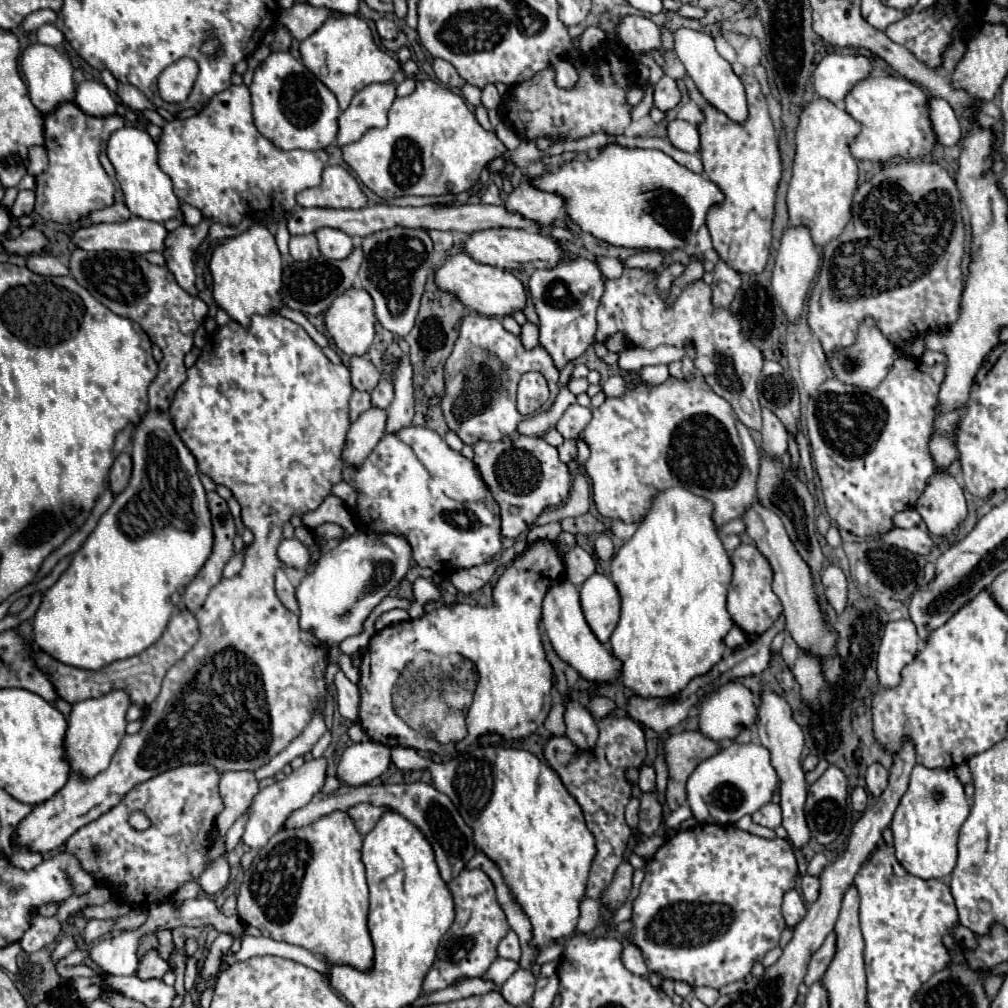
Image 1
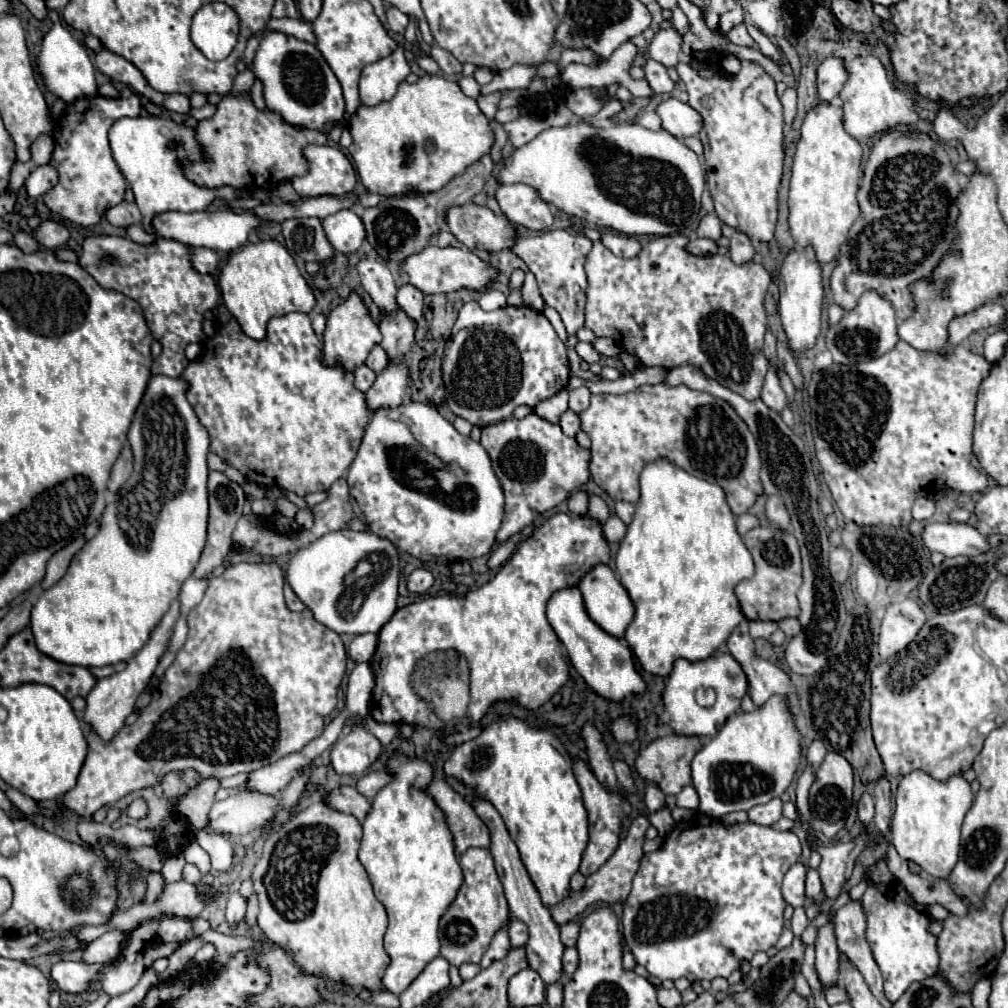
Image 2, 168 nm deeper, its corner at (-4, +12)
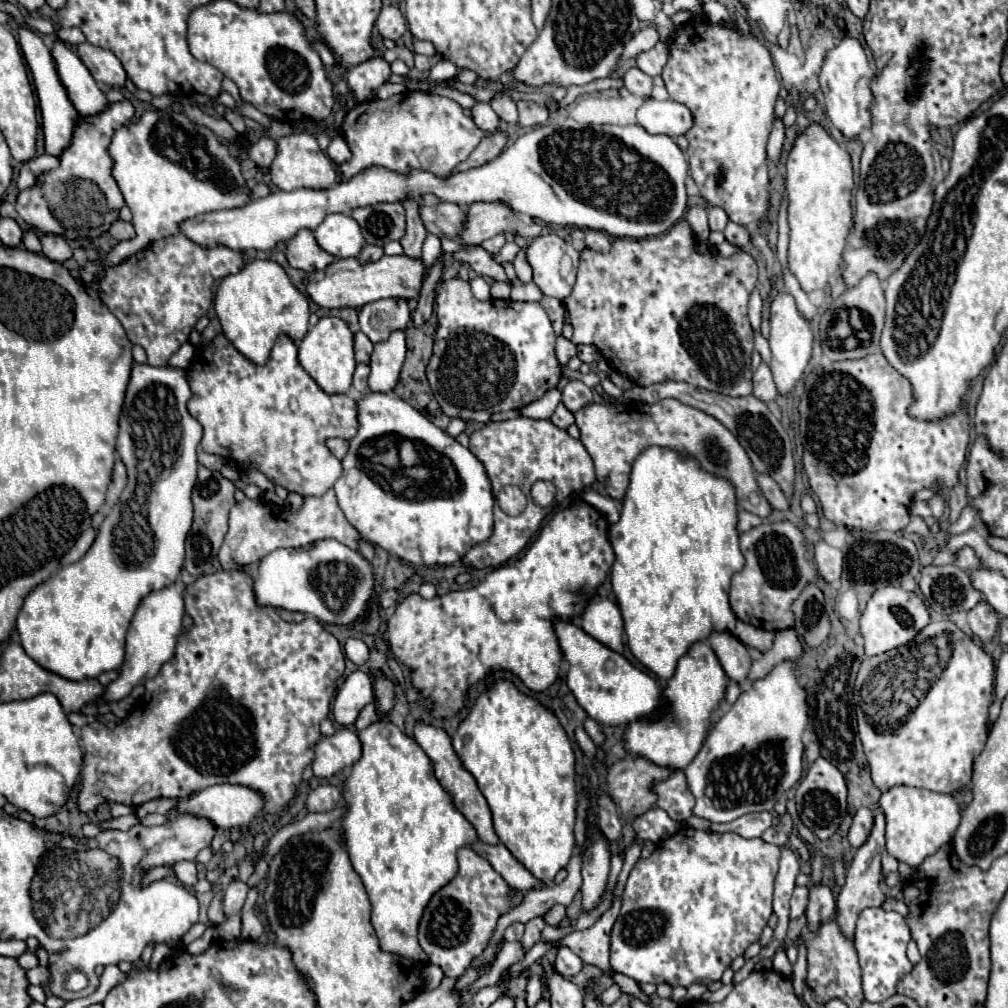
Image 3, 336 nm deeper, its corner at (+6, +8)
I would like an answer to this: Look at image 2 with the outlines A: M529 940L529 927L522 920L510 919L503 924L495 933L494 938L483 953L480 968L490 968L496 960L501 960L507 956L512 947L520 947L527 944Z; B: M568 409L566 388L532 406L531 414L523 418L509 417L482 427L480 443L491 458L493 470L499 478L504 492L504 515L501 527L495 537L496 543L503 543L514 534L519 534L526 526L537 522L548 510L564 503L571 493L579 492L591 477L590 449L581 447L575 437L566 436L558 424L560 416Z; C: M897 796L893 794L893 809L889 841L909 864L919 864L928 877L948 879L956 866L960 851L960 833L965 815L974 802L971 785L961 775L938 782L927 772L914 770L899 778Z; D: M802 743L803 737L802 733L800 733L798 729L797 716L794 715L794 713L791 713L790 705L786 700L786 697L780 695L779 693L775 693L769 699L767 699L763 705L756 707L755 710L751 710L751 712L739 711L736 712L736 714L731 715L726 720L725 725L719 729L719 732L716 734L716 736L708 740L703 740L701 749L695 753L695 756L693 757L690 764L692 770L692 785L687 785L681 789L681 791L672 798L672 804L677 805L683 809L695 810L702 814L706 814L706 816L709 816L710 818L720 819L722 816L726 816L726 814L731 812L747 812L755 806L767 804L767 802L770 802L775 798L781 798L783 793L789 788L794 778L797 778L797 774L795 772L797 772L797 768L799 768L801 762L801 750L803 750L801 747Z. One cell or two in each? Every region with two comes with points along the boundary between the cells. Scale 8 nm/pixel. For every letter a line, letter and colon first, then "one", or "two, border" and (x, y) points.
A: two, border (512, 919), (507, 928), (508, 938), (512, 946)
B: two, border (532, 412), (544, 419), (557, 423)
C: one
D: two, border (693, 785), (699, 799), (698, 811)

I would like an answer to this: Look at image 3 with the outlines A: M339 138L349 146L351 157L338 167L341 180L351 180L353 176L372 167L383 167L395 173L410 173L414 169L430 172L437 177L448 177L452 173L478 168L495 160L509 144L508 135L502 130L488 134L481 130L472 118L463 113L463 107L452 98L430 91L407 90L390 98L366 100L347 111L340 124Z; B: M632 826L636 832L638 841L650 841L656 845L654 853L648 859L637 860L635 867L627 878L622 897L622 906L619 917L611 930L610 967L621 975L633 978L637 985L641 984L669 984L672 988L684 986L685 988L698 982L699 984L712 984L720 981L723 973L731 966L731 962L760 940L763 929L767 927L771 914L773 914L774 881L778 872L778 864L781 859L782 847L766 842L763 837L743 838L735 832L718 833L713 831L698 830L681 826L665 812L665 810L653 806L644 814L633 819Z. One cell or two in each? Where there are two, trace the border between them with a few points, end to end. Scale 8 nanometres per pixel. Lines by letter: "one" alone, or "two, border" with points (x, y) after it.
A: two, border (488, 135), (469, 154), (452, 172)
B: two, border (681, 826), (668, 837), (656, 845)

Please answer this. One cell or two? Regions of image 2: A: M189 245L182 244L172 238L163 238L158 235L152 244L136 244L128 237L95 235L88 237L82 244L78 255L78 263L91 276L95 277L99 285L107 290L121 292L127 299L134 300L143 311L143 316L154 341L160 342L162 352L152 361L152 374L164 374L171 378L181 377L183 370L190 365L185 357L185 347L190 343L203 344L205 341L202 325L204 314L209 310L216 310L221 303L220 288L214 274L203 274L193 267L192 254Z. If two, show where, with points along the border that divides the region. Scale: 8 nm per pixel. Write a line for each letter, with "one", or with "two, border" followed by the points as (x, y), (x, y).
A: one

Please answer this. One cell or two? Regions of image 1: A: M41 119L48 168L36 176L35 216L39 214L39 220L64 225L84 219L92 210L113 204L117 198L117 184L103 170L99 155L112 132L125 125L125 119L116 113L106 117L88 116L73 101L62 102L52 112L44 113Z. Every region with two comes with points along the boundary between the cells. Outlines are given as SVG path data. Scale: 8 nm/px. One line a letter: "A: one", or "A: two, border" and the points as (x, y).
A: one

